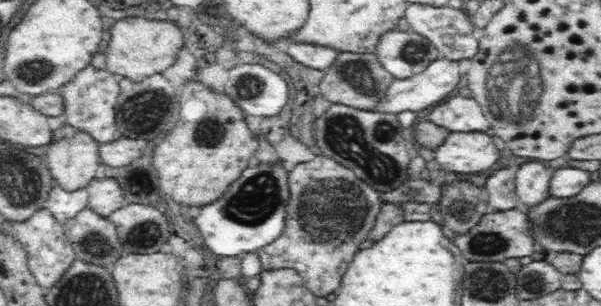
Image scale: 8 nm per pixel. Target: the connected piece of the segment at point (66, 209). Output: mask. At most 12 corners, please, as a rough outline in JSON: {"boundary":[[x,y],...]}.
{"boundary":[[55,184],[46,210],[62,225],[88,208],[87,188]]}

